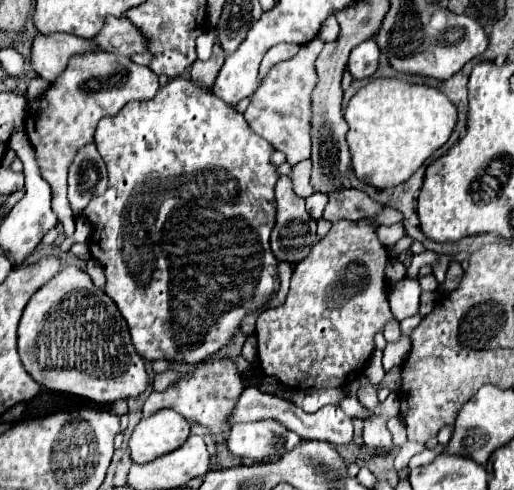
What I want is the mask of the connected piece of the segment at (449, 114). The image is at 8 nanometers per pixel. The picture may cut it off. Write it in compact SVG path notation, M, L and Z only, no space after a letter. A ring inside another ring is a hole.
M374 79L350 99L344 117L350 125L348 145L356 177L372 187L388 189L408 181L450 139L456 107L434 87L402 79Z

